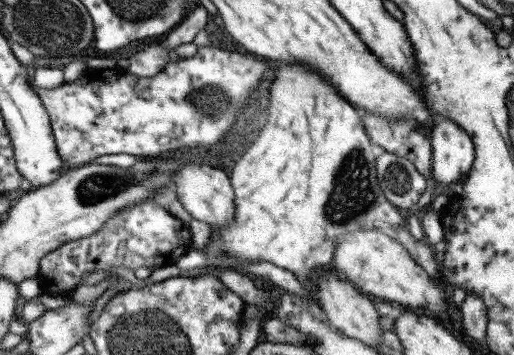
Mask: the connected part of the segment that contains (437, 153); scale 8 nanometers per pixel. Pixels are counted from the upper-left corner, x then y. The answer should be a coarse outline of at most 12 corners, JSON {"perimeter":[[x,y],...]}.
{"perimeter":[[449,118],[432,124],[432,176],[444,190],[475,159],[472,138]]}

